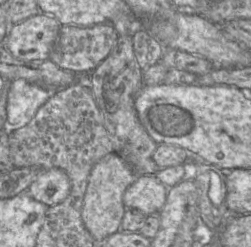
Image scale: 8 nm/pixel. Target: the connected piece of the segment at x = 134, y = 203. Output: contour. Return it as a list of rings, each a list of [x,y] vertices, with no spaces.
[[[137,175],[123,194],[126,208],[136,208],[146,215],[158,214],[163,208],[168,187],[155,175]]]

